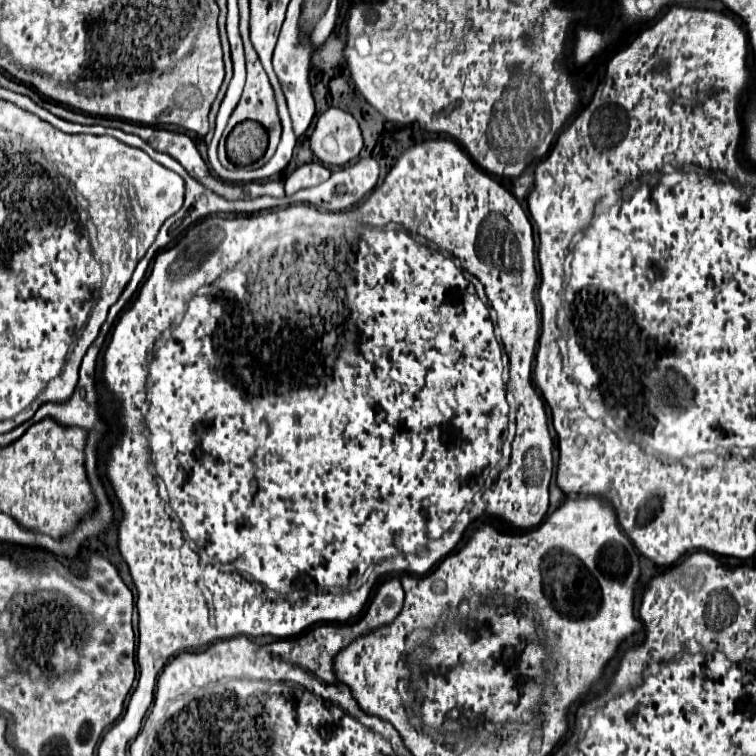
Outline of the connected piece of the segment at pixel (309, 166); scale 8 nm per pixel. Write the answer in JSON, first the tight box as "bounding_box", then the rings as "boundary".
{"bounding_box":[286,163,330,195],"boundary":[[[306,163],[298,167],[288,179],[286,179],[286,195],[292,195],[304,187],[314,187],[324,183],[330,177],[330,169],[320,163]]]}

